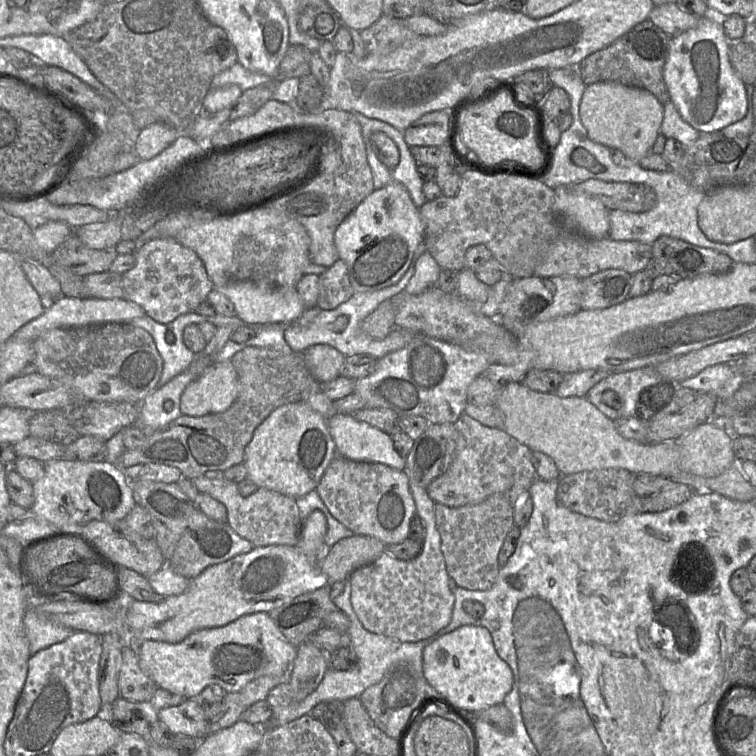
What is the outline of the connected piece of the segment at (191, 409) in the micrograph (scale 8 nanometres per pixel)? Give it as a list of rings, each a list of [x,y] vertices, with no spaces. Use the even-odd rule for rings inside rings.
[[[232,360],[213,361],[183,391],[182,415],[200,417],[226,411],[238,396],[238,376]]]

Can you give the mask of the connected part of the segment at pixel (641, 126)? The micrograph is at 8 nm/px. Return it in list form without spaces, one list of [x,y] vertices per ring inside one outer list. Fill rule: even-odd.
[[[598,82],[585,87],[580,117],[592,141],[618,149],[637,163],[653,152],[664,118],[664,106],[646,90],[618,82]]]

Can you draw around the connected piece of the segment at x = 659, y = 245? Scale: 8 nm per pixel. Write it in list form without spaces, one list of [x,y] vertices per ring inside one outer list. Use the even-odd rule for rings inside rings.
[[[661,236],[652,244],[652,257],[644,271],[652,279],[661,275],[692,278],[725,273],[733,265],[734,261],[726,254],[677,238]]]

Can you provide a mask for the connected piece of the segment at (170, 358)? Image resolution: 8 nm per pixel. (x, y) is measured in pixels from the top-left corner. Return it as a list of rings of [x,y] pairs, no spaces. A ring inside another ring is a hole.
[[[196,311],[177,317],[170,323],[160,323],[145,315],[134,318],[128,322],[135,327],[140,327],[148,332],[157,347],[163,360],[163,371],[157,387],[164,386],[172,378],[185,371],[192,363],[195,353],[183,342],[184,329],[191,324],[207,322],[215,316],[202,316]]]

